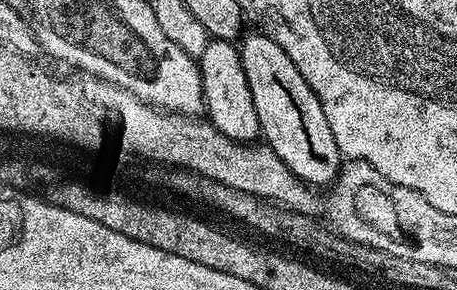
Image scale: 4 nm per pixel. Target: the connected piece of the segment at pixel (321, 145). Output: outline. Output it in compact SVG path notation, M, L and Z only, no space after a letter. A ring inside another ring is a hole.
M256 30L253 33L253 36L245 35L238 47L246 82L250 82L254 110L258 110L263 139L299 180L313 186L331 185L340 175L342 157L334 134L330 134L330 122L326 122L326 114L322 114L322 102L318 102L314 90L310 90L298 66L290 62L286 50L263 32Z

